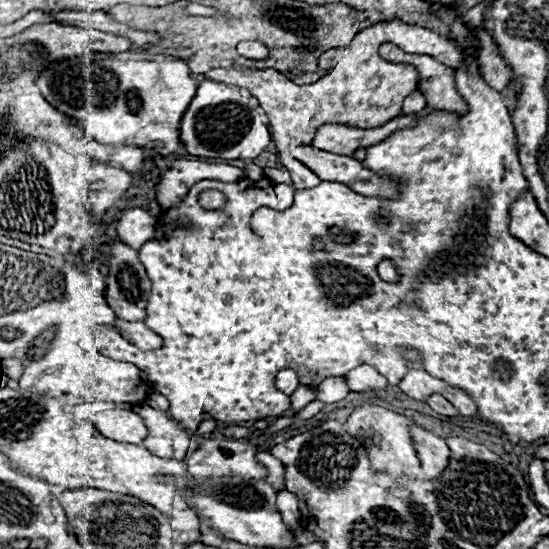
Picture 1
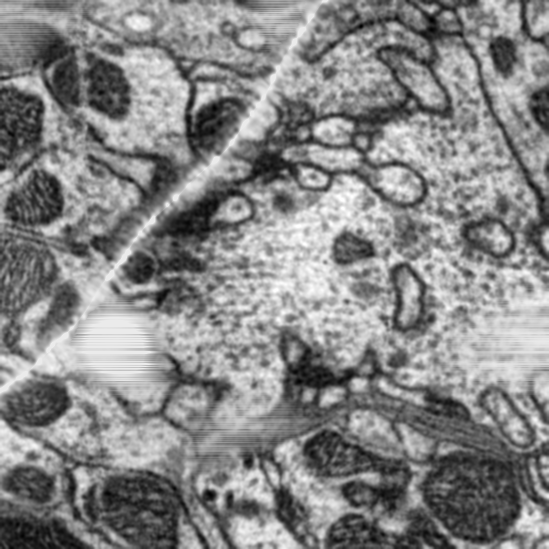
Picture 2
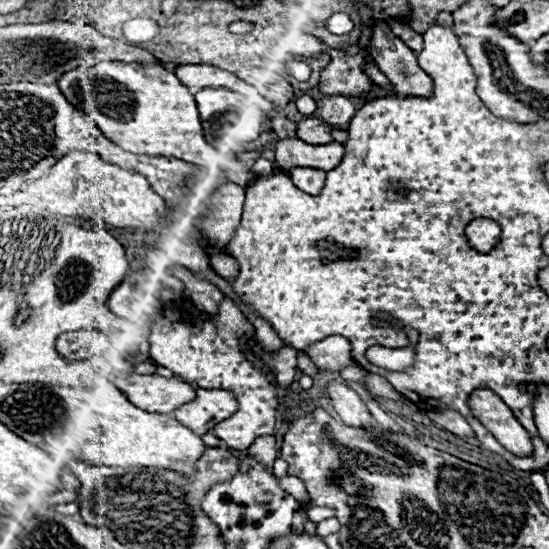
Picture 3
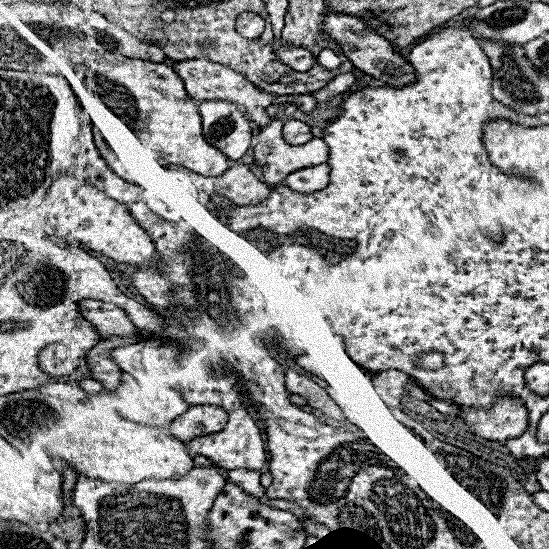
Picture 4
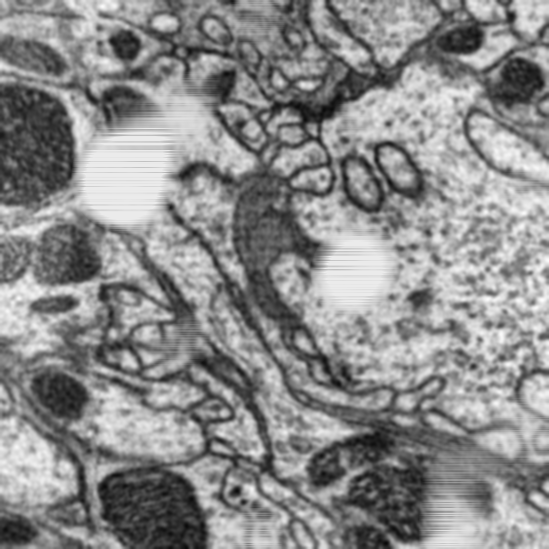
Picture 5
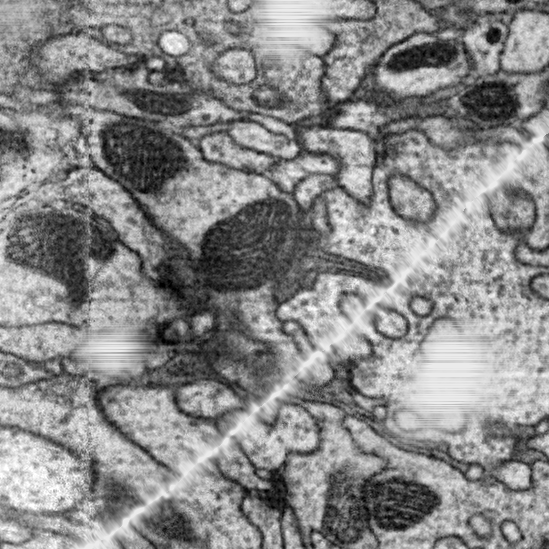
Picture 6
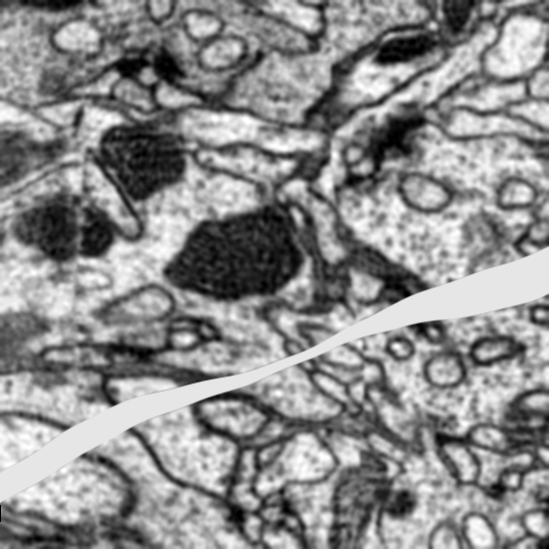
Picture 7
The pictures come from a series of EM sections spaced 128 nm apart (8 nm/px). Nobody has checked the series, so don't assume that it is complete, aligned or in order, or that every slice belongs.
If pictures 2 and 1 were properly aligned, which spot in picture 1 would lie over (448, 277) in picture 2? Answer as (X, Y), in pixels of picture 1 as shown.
(438, 269)

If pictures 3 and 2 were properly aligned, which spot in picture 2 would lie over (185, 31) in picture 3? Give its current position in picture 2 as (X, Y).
(188, 28)

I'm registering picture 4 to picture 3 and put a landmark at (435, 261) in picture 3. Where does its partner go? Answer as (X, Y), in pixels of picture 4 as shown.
(452, 258)

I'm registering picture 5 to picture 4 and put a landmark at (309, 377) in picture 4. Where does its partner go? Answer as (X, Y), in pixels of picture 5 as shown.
(310, 371)

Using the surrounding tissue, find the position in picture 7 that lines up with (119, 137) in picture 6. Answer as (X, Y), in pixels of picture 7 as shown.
(113, 133)

